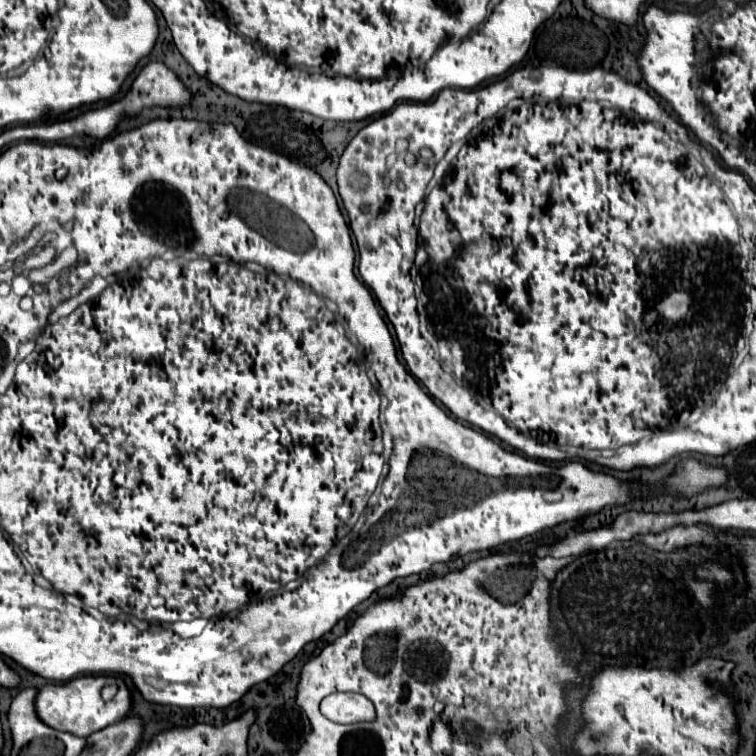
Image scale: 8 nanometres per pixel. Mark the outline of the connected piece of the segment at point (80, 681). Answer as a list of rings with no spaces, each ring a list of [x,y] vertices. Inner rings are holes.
[[[83,675],[75,677],[67,683],[47,683],[37,693],[37,715],[41,721],[49,723],[49,727],[57,731],[67,731],[79,737],[89,737],[93,731],[99,731],[107,725],[121,721],[133,709],[133,695],[125,681],[115,675]],[[105,685],[117,685],[119,691],[111,701],[101,699],[101,689]]]

